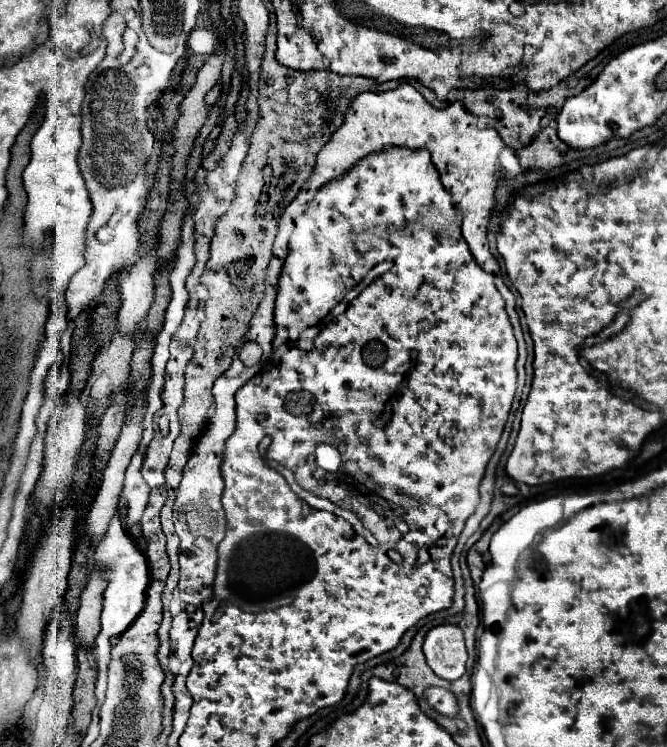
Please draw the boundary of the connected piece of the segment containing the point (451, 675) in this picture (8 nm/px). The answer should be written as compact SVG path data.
M443 623L427 631L423 653L427 665L441 679L459 679L465 673L467 649L459 625Z

